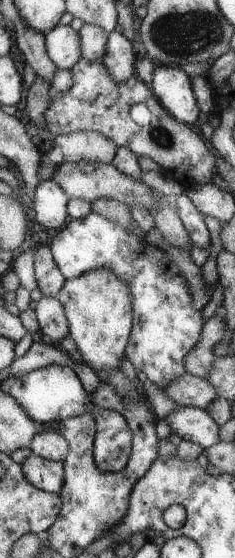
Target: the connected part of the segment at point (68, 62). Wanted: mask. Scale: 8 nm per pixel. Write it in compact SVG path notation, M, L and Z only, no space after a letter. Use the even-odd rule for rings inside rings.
M56 25L44 35L49 58L57 69L70 69L81 57L79 33L70 25Z

